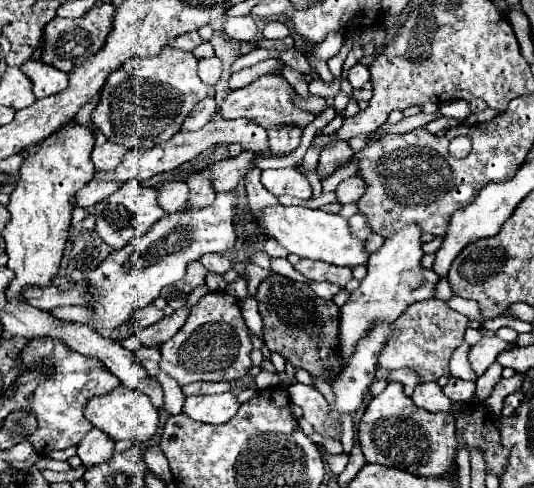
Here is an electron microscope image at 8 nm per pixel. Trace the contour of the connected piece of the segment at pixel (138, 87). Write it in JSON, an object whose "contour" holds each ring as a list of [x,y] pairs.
{"contour":[[[163,48],[159,56],[131,58],[123,68],[107,76],[101,102],[93,110],[93,124],[109,142],[125,148],[151,148],[181,130],[183,120],[203,98],[213,98],[215,86],[203,84],[197,76],[197,58],[191,52]]]}

